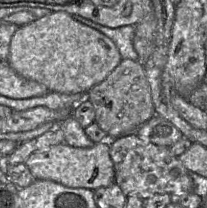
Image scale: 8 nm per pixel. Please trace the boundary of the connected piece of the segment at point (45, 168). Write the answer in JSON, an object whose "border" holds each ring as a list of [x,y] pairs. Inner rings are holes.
{"border":[[[62,143],[31,154],[24,163],[36,180],[50,180],[71,188],[96,190],[115,183],[110,145],[95,143],[90,148],[77,148]]]}

